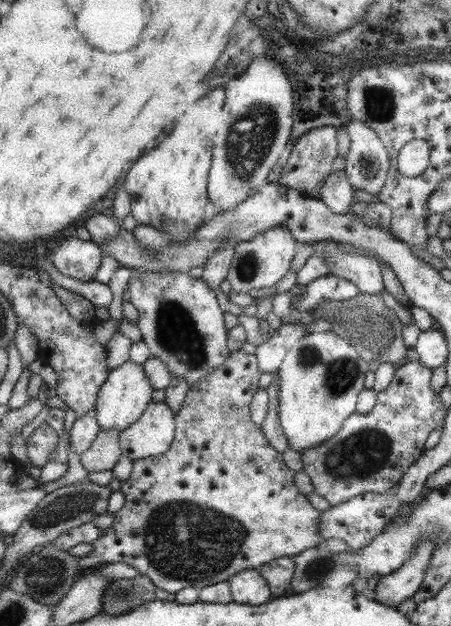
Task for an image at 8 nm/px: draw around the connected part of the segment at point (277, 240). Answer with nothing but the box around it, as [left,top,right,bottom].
[227,226,299,293]

